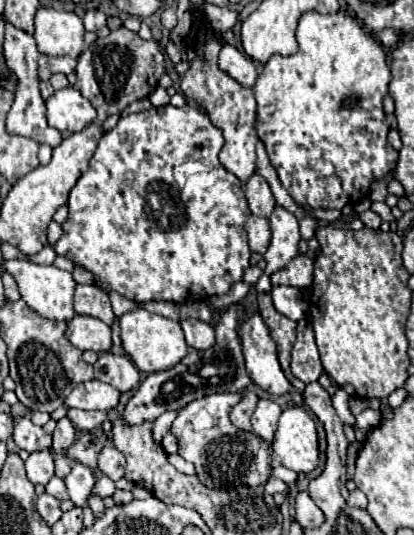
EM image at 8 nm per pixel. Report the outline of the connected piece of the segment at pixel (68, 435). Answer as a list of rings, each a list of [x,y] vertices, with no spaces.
[[[62,417],[62,419],[56,423],[56,429],[54,429],[52,437],[54,437],[54,445],[52,445],[54,451],[56,451],[56,453],[62,453],[64,447],[68,447],[68,445],[74,443],[74,437],[76,437],[76,429],[74,429],[72,421],[70,421],[68,417]]]

